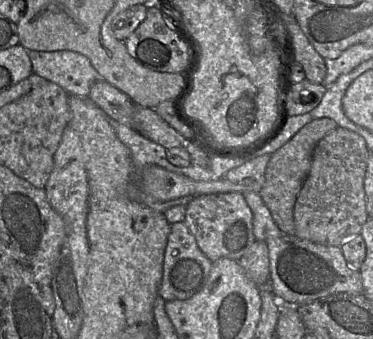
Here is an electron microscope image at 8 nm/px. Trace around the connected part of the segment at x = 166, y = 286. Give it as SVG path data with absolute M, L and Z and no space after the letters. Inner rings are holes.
M184 221L171 224L167 246L163 261L163 275L159 288L159 295L167 302L172 300L185 300L205 285L212 261L199 248L195 237Z

